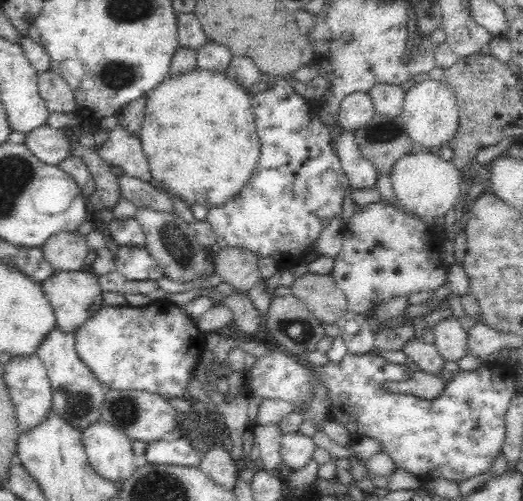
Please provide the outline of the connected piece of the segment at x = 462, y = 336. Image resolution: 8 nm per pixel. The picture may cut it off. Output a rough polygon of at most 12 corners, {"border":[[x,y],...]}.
{"border":[[455,317],[433,327],[445,361],[468,354],[468,331]]}

